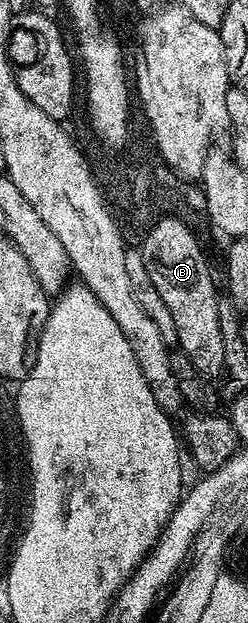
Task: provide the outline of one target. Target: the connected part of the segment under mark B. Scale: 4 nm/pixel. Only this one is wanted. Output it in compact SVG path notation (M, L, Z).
M165 216L157 221L141 242L141 251L145 258L145 270L149 270L149 278L153 278L153 286L157 286L161 298L165 298L165 306L169 306L169 314L173 314L173 322L177 325L178 351L189 354L189 359L201 374L215 378L222 373L225 362L225 346L221 342L221 322L219 321L220 293L215 293L215 280L211 277L211 268L207 265L207 256L199 245L196 233L187 224L181 223L173 216Z

